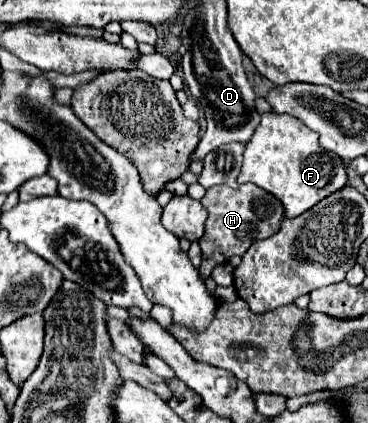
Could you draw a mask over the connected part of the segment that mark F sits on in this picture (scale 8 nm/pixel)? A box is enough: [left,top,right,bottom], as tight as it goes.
[238,113,346,217]

